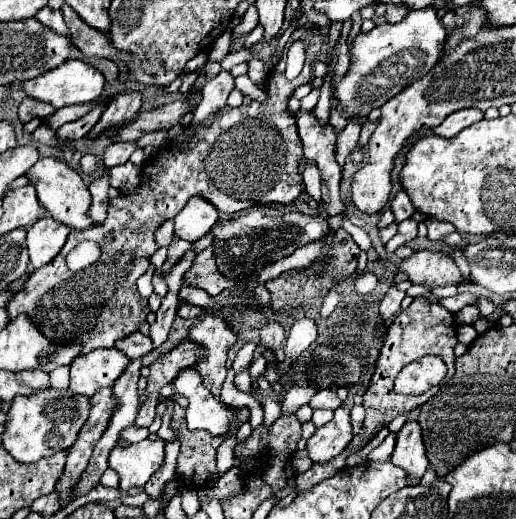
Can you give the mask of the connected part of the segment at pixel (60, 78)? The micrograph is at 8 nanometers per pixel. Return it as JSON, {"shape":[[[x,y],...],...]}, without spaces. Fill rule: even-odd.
{"shape":[[[65,60],[61,66],[45,72],[33,80],[23,82],[23,88],[27,90],[27,94],[31,98],[49,102],[55,106],[55,110],[59,110],[59,108],[65,108],[71,104],[83,104],[83,102],[91,102],[91,100],[99,98],[105,88],[105,78],[97,68],[93,68],[91,64],[87,64],[83,60]]]}

